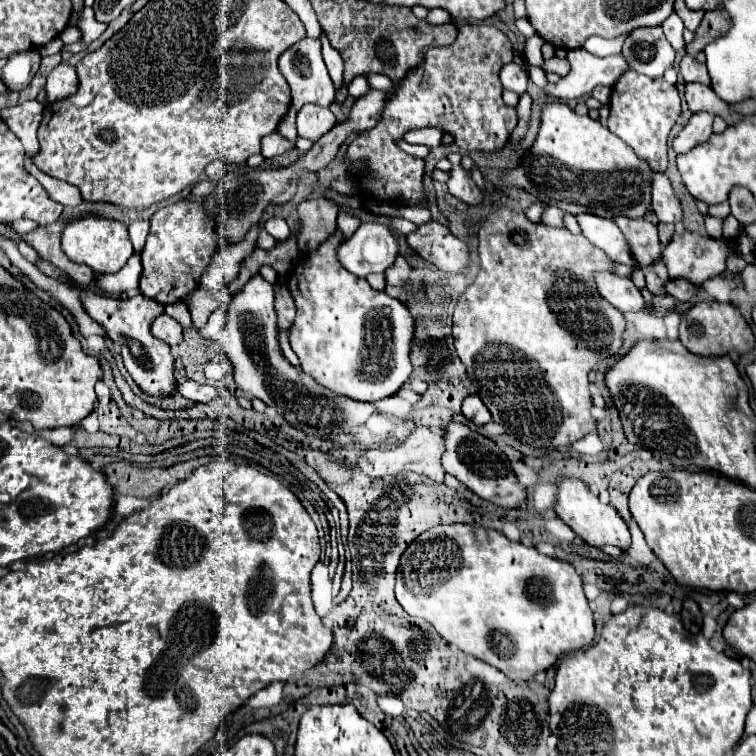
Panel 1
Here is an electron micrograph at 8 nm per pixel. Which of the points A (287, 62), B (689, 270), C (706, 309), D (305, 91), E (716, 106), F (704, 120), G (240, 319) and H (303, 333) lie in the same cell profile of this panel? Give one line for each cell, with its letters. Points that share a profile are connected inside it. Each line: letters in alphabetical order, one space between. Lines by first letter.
A D
B
C
E
F
G
H

